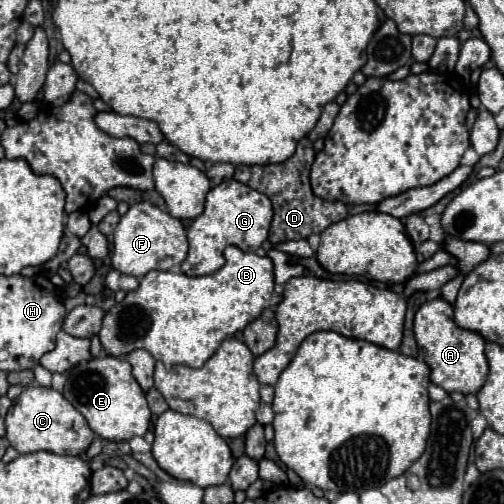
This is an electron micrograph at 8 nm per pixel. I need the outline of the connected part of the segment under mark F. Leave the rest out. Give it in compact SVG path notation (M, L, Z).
M148 201L130 205L128 213L120 219L114 231L112 267L120 273L144 277L148 271L154 269L170 271L174 265L180 265L186 259L186 255L188 255L188 239L182 221Z

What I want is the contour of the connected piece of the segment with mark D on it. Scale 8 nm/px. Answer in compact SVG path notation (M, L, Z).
M304 137L302 141L298 141L296 153L284 163L278 163L278 165L238 165L236 167L236 175L234 175L236 181L240 181L260 193L266 193L272 201L274 219L272 219L270 235L268 235L268 241L272 245L282 243L282 241L290 241L290 239L306 239L312 233L322 233L326 227L346 219L346 215L348 215L344 203L340 203L340 201L330 203L330 201L324 201L312 193L308 173L314 163L314 155L316 155L316 151L312 147L312 141Z

